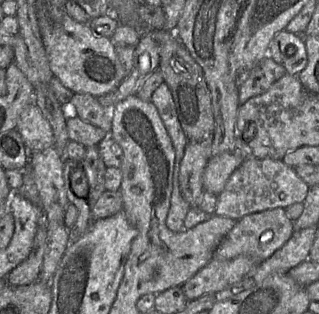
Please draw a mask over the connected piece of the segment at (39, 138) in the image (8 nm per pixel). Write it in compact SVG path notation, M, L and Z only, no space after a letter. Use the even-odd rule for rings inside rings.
M34 102L24 108L16 129L29 152L38 152L54 147L52 127Z

